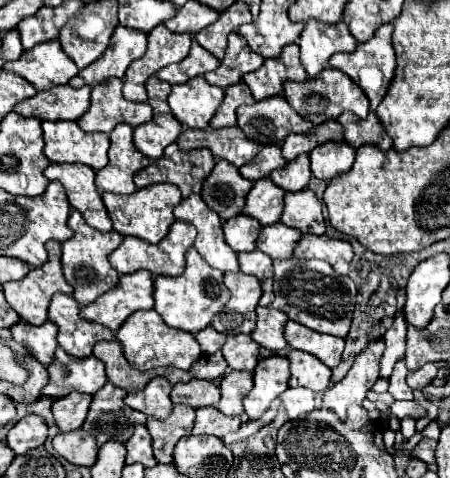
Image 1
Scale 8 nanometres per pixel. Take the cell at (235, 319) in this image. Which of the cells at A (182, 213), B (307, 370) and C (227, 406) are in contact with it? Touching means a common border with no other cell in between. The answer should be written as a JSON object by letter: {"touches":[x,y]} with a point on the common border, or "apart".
{"A":{"touches":[231,271]},"B":"apart","C":"apart"}

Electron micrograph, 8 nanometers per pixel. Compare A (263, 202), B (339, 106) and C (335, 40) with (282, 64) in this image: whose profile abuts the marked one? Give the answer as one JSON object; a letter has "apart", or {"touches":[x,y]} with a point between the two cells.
{"A":"apart","B":{"touches":[293,81]},"C":{"touches":[301,60]}}

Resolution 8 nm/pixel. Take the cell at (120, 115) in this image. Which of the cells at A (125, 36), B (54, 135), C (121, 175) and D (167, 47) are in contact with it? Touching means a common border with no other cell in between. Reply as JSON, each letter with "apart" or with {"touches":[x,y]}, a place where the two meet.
{"A":{"touches":[107,80]},"B":{"touches":[89,132]},"C":{"touches":[120,123]},"D":{"touches":[129,99]}}

